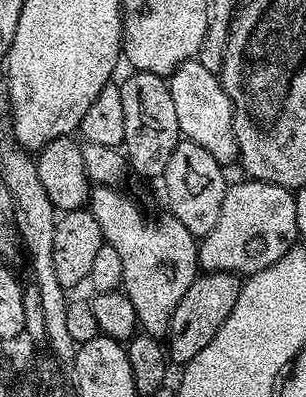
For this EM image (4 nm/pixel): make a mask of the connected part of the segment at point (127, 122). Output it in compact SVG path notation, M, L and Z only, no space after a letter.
M140 71L130 72L126 81L120 82L121 94L123 95L123 153L127 158L130 170L137 172L141 177L164 178L167 162L171 160L171 154L175 147L182 141L179 118L175 116L175 103L171 99L168 80L159 73L143 73Z

